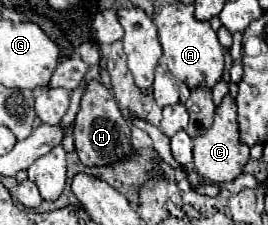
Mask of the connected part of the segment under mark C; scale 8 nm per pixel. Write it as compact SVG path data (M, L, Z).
M225 96L215 110L213 126L193 140L193 164L197 172L209 182L231 182L243 174L245 164L249 162L249 146L241 144L237 128L237 106L231 96Z

